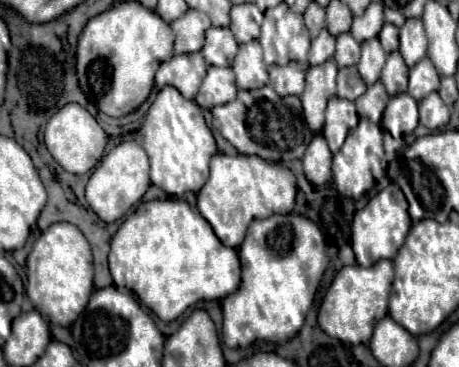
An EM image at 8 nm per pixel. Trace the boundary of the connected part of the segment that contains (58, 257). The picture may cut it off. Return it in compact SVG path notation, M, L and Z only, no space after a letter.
M53 223L41 233L27 257L27 281L33 307L53 325L69 327L85 309L93 291L93 259L85 235L71 223Z

